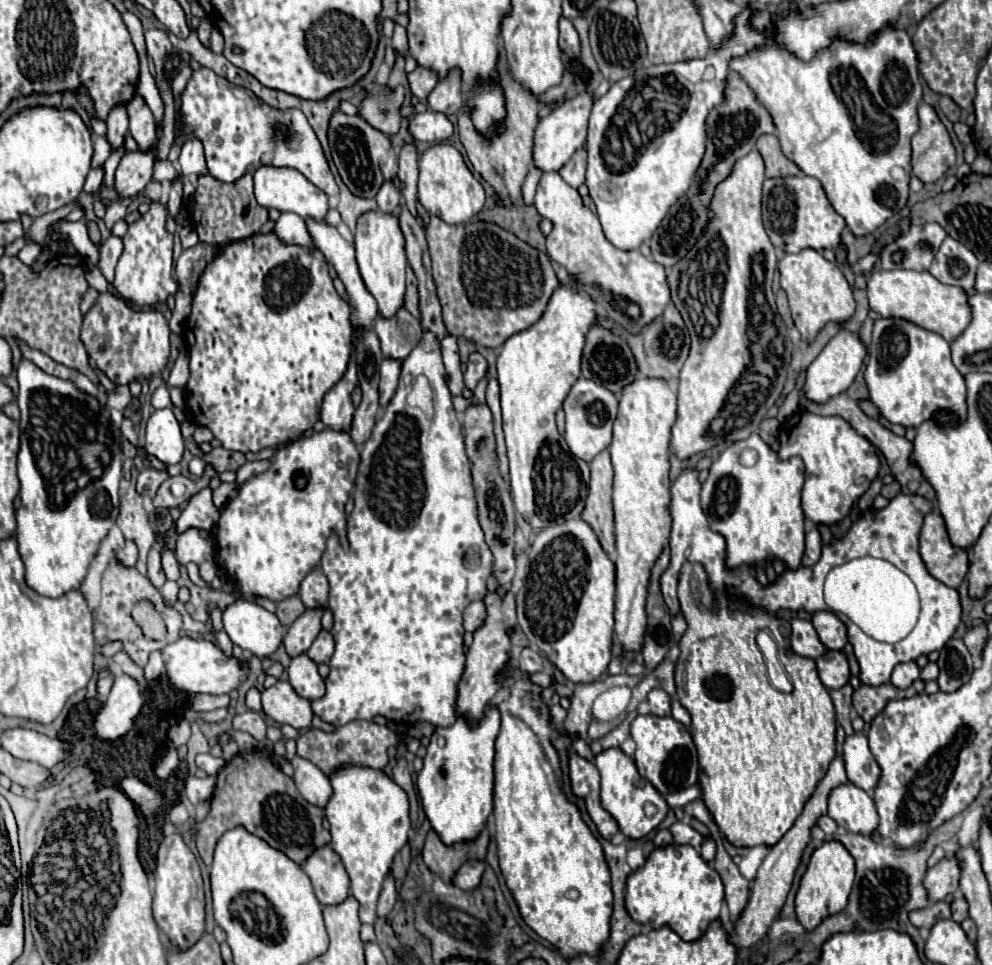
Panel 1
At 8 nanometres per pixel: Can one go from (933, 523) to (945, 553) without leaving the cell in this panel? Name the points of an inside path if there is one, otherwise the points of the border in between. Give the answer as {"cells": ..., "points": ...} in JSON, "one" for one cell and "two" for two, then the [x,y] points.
{"cells":"one","points":[[939,538]]}

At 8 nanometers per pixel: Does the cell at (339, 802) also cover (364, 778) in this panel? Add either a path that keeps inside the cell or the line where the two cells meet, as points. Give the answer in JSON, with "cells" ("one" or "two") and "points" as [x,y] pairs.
{"cells":"one","points":[[354,793]]}

